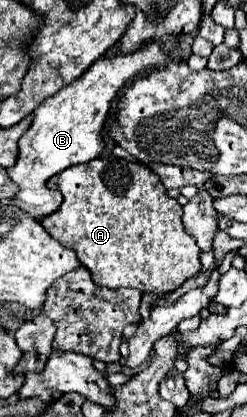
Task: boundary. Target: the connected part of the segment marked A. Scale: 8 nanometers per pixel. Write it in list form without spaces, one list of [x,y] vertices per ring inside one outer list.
[[[98,157],[86,165],[76,165],[66,169],[47,181],[47,187],[62,193],[64,201],[58,213],[46,217],[42,227],[58,239],[64,247],[72,249],[78,255],[78,261],[90,271],[92,281],[98,287],[120,289],[134,287],[144,293],[166,295],[178,289],[186,279],[196,277],[202,269],[200,249],[184,229],[182,229],[182,207],[176,199],[166,195],[164,185],[158,181],[158,175],[150,169],[144,169],[140,163],[128,163],[116,157]]]

